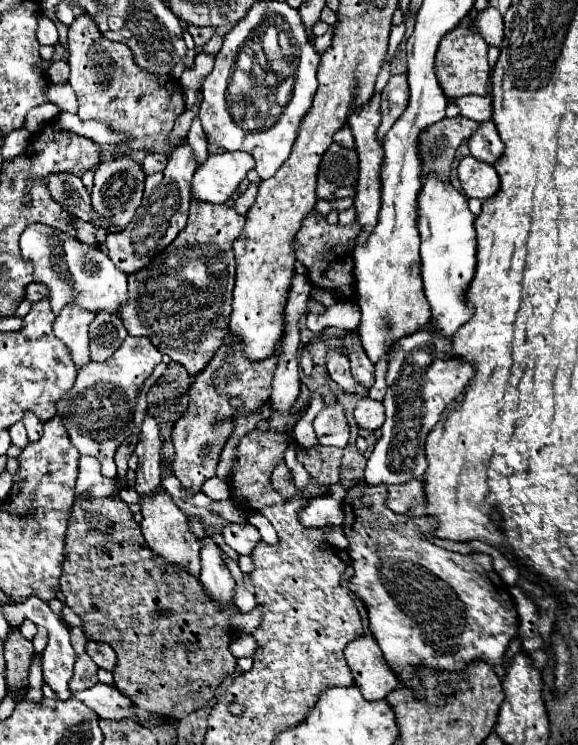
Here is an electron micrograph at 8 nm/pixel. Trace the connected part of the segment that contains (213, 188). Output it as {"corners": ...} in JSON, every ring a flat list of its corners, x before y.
{"corners":[[245,152,211,154,203,162,195,176,191,194,203,202,223,204,233,196,239,182,247,178,247,172,255,168,253,156]]}

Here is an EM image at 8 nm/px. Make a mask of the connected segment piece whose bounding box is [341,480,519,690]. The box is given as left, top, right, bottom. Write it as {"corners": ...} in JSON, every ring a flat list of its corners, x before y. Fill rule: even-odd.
{"corners":[[359,480,357,484,353,484,347,492,345,492,345,498,343,498,343,514,345,514,345,520,343,520,343,532,349,540,349,546,347,546,347,554,351,556,351,566,355,570,355,574,351,576,349,580,349,590,365,604,367,608,367,616,369,616,369,628,371,628,371,634,375,636,379,648,383,650,383,656,387,660,387,664,397,672,399,680,421,690,419,688,419,682,417,682,417,676,415,676,415,670,413,666,431,666,431,668,443,668,443,670,449,670,449,672,455,672,455,670,461,670,467,662,471,660,487,660,489,664,501,664,503,662,503,654,505,650,509,648,509,642,511,638,517,634,517,628,519,628,519,616,517,616,517,610,515,610,515,602,513,602,513,596,509,592,509,586,501,580,501,576,493,570,491,566,491,556,489,554,473,554,473,556,463,556,463,554,457,554,457,552,449,552,441,546,435,546,433,542,429,542,425,536,433,536,435,532,435,526,437,522,433,520,433,516,405,516,405,514,393,514,393,510,389,510,385,506,385,498,387,498,387,486,369,486,365,484,365,480]]}

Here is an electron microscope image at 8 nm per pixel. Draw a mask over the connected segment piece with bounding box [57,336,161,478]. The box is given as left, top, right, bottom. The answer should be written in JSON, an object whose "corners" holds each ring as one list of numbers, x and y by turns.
{"corners":[[127,336,109,360,89,362,87,366,83,366,73,388,57,402,57,412,63,416,73,446,79,450,79,454,95,456,101,462,101,474,105,474,107,478,117,476,113,452,119,442,115,430,125,426,125,436,129,436,127,422,135,408,137,390,159,362,161,352,151,342,147,342,145,338]]}

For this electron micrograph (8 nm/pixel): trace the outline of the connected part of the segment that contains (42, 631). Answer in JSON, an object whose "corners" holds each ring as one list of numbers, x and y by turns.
{"corners":[[37,626,37,635,33,639,34,653,42,654,48,640,48,634,45,628]]}

